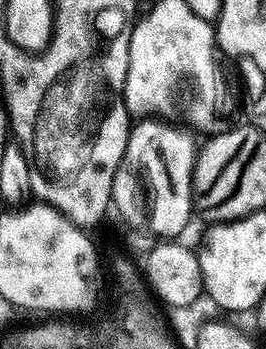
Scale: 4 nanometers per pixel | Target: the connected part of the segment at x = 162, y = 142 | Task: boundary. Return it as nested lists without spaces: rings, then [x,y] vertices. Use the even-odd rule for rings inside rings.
[[[141,119],[136,122],[129,130],[129,138],[127,139],[127,151],[123,155],[123,159],[119,163],[119,167],[115,171],[115,179],[113,180],[113,199],[112,204],[115,209],[121,212],[121,217],[126,221],[129,227],[144,227],[150,229],[158,239],[177,239],[182,235],[181,232],[189,225],[189,220],[194,220],[195,210],[193,207],[193,165],[197,162],[197,155],[199,152],[199,141],[197,143],[196,139],[193,138],[194,134],[190,132],[188,128],[182,127],[177,123],[170,123],[165,119]],[[161,149],[173,149],[169,154],[164,157],[161,154]]]

